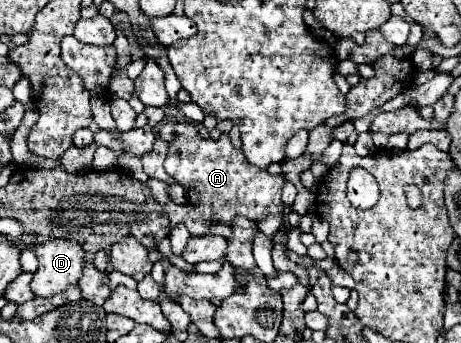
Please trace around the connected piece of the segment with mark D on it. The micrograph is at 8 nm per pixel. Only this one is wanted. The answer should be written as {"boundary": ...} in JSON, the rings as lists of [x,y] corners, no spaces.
{"boundary":[[[51,238],[37,246],[35,252],[39,258],[39,268],[31,282],[35,296],[53,296],[79,282],[85,264],[85,250],[81,250],[77,242]]]}

